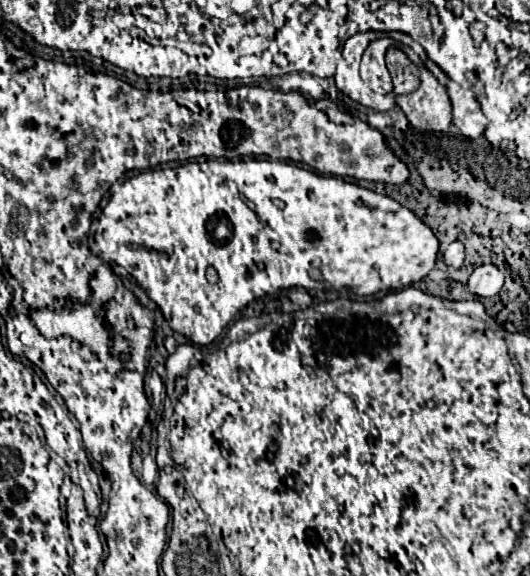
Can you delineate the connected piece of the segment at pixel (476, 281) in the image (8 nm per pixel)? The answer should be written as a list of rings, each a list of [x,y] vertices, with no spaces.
[[[478,266],[468,280],[468,288],[476,296],[496,296],[504,284],[504,274],[494,266]]]

